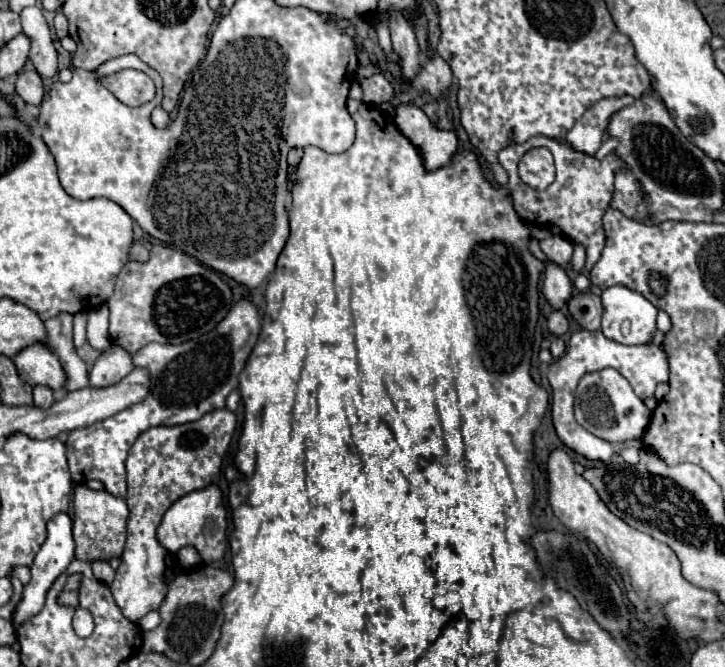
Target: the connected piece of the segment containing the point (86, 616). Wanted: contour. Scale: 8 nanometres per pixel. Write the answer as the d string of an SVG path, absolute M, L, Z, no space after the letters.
M81 607L75 609L72 625L79 637L89 637L93 633L93 617L87 609Z

